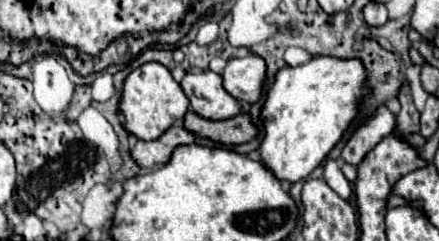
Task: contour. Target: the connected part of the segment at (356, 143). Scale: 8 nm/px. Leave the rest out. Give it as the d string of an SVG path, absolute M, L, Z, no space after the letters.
M381 106L375 116L371 120L367 120L365 124L361 124L355 134L349 138L347 146L343 148L341 158L353 166L357 166L367 154L369 150L373 150L383 138L387 138L389 134L393 134L395 126L395 116L389 112L387 106Z

